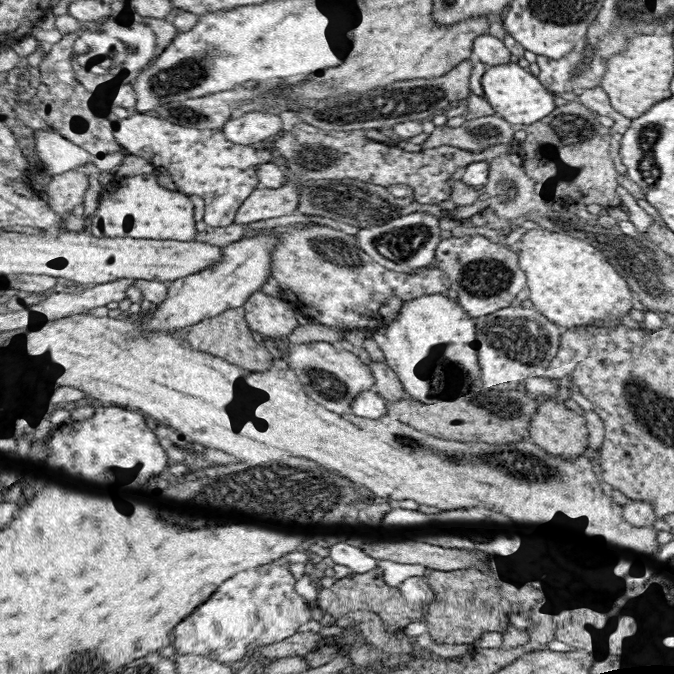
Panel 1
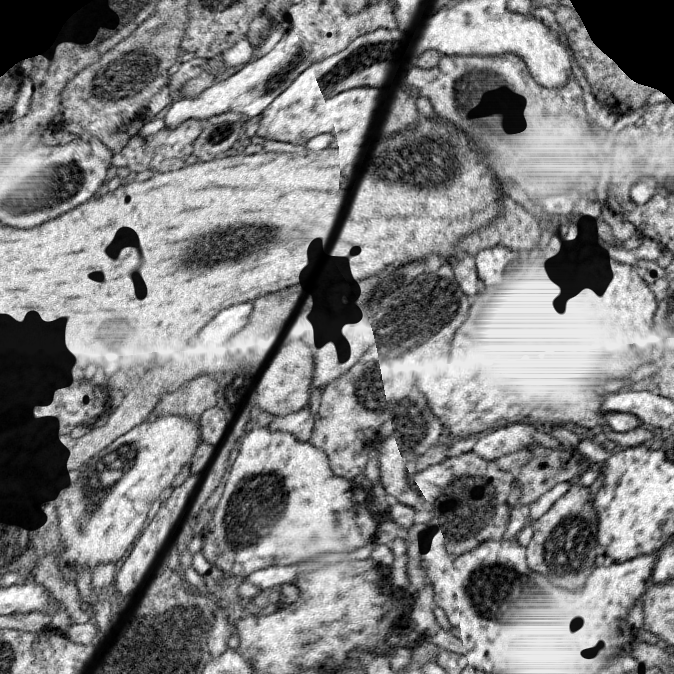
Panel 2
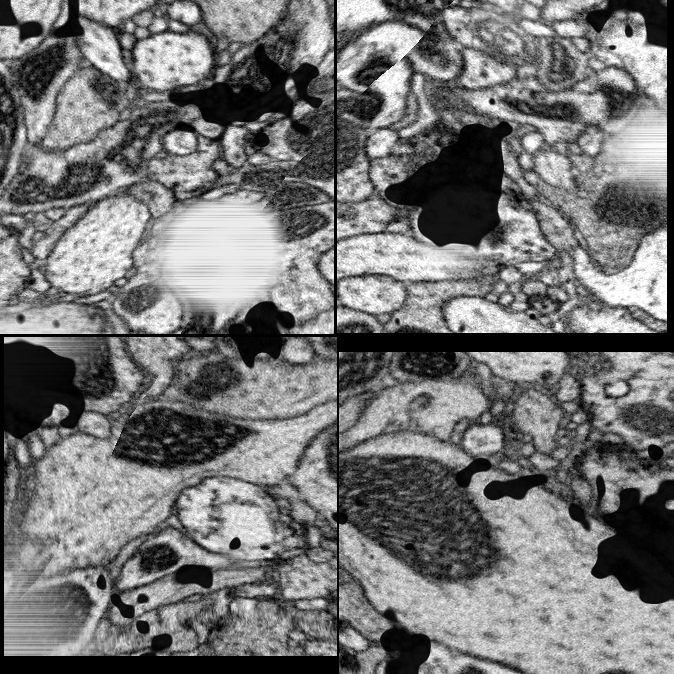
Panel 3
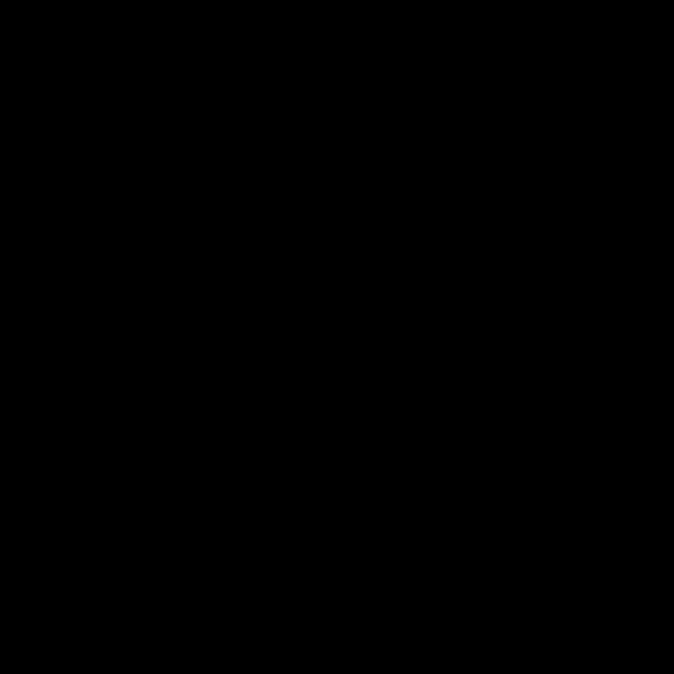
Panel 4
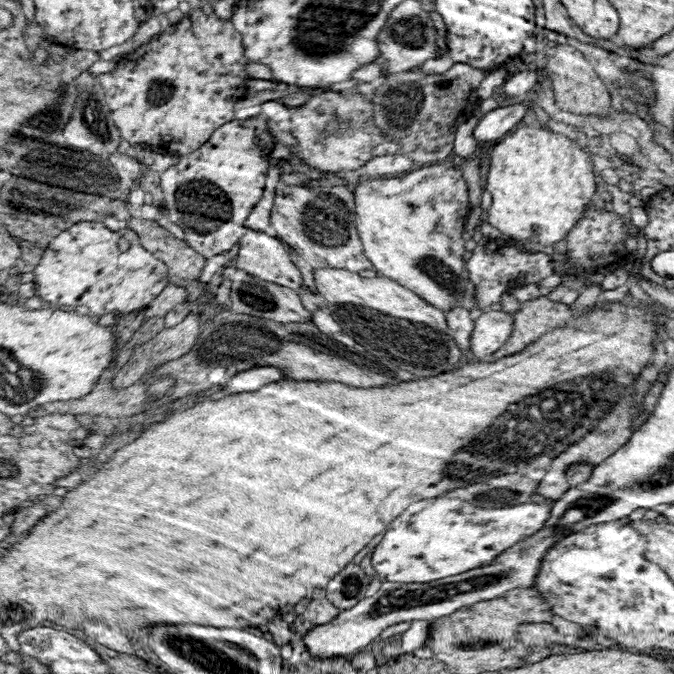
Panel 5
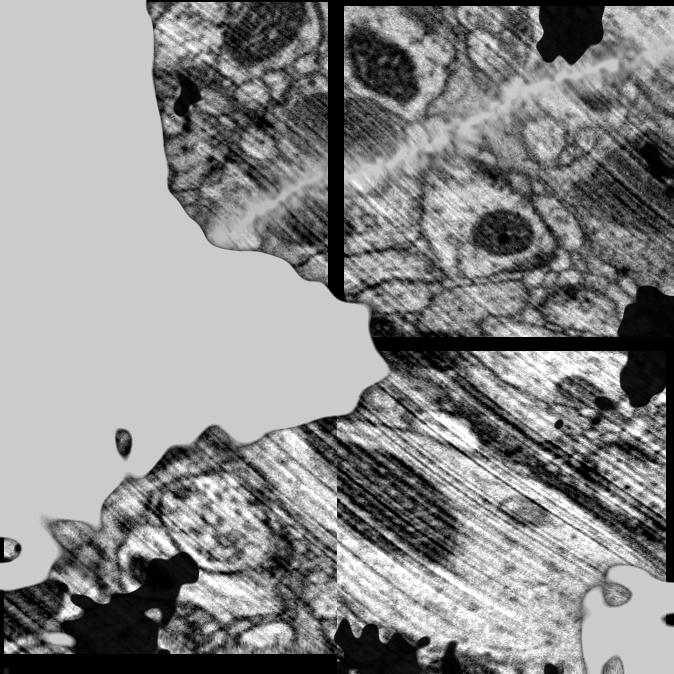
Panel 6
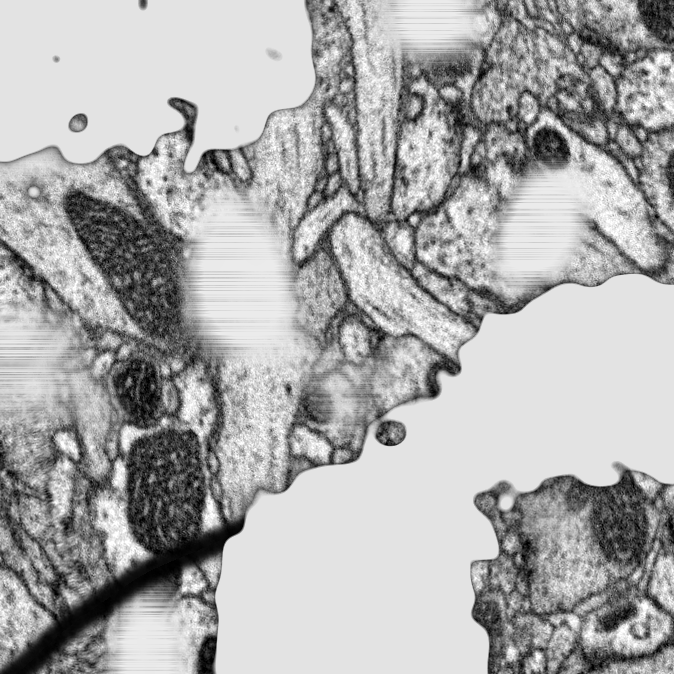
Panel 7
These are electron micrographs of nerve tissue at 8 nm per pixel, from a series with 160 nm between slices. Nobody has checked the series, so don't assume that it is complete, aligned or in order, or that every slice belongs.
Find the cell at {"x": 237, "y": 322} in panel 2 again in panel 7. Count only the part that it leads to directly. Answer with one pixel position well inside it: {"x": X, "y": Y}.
{"x": 193, "y": 200}

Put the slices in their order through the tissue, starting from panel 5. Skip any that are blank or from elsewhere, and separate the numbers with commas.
5, 2, 6, 3, 1, 7

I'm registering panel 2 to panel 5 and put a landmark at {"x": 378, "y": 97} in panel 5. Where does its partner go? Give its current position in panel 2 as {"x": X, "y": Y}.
{"x": 502, "y": 513}

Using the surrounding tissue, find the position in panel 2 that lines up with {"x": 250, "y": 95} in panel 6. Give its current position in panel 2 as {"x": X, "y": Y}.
{"x": 550, "y": 473}

